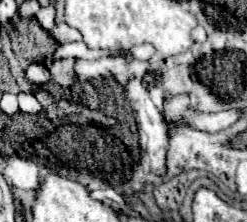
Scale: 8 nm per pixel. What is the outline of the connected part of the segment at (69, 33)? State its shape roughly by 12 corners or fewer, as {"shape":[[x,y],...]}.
{"shape":[[65,22],[50,34],[59,44],[82,40],[80,32]]}

